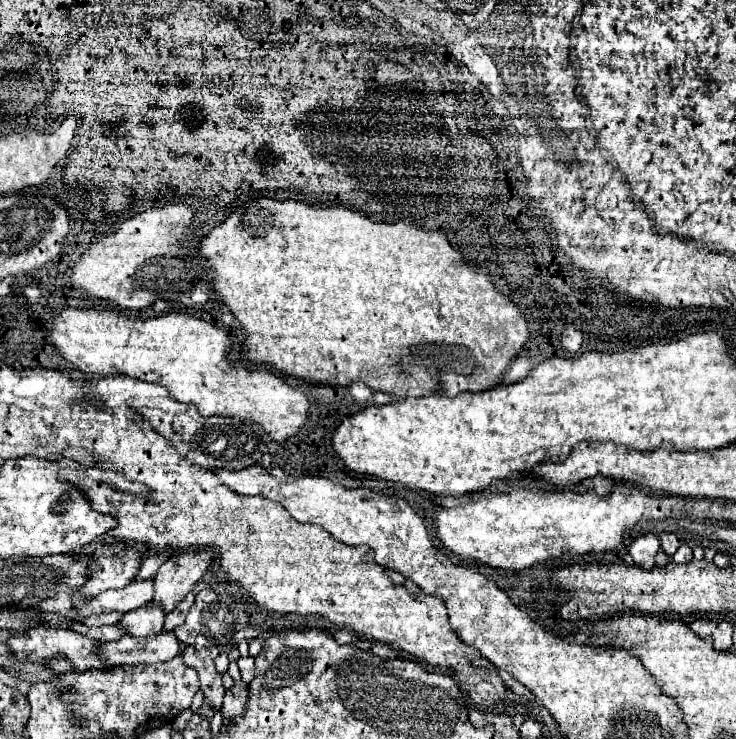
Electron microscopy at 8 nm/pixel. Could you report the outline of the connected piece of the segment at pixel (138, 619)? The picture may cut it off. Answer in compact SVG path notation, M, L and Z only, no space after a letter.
M145 604L133 612L123 614L123 618L117 622L117 626L123 628L127 636L151 638L161 632L163 622L165 622L165 614L161 612L161 608Z

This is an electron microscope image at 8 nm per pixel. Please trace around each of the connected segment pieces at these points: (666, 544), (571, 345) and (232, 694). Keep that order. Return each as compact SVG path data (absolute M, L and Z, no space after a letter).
M661 532L659 534L659 540L661 540L661 548L667 556L673 556L679 548L679 538L673 534L673 532Z
M569 326L561 334L561 348L571 355L575 355L581 348L581 331Z
M235 682L235 686L225 692L225 698L223 698L223 704L219 710L221 716L225 720L233 722L233 718L237 718L239 712L245 712L247 696L249 696L249 686L245 682Z

